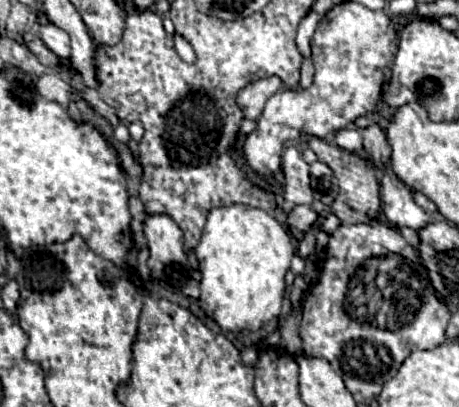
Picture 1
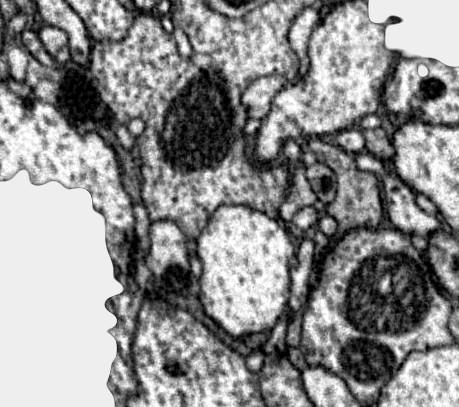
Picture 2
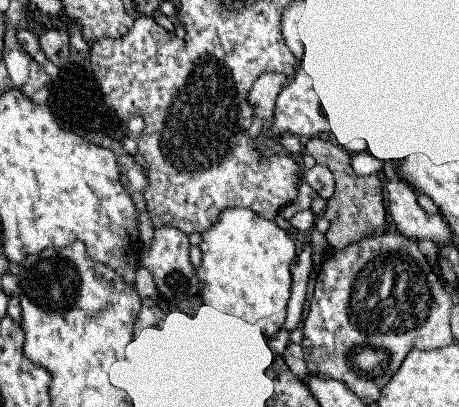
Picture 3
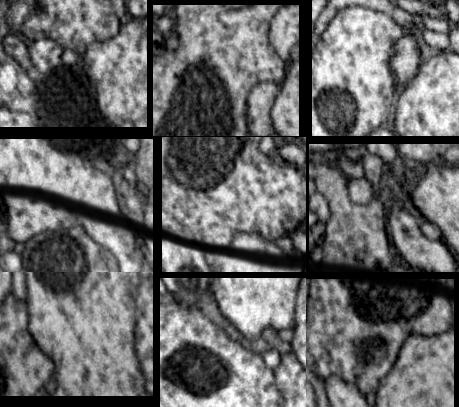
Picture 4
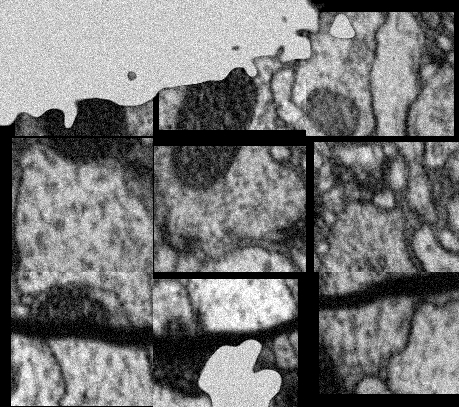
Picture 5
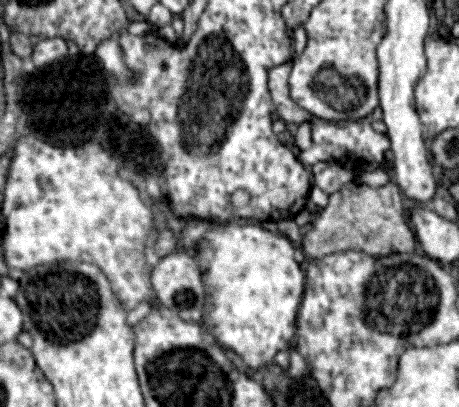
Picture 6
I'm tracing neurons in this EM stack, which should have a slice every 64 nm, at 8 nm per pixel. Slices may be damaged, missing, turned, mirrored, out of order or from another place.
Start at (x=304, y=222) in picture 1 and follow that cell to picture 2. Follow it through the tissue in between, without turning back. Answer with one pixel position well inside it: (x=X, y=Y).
(x=307, y=216)

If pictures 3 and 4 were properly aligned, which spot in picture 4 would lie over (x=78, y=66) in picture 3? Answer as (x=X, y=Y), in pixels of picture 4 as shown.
(x=69, y=72)

